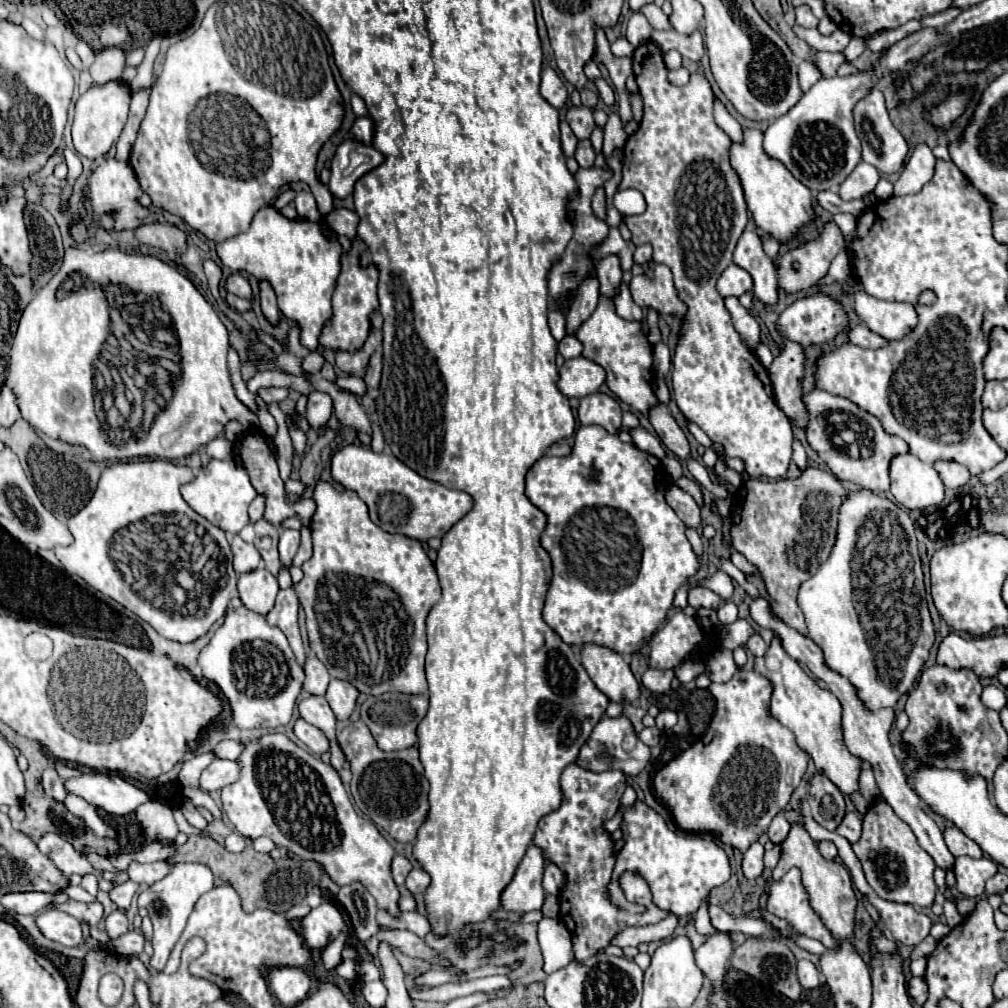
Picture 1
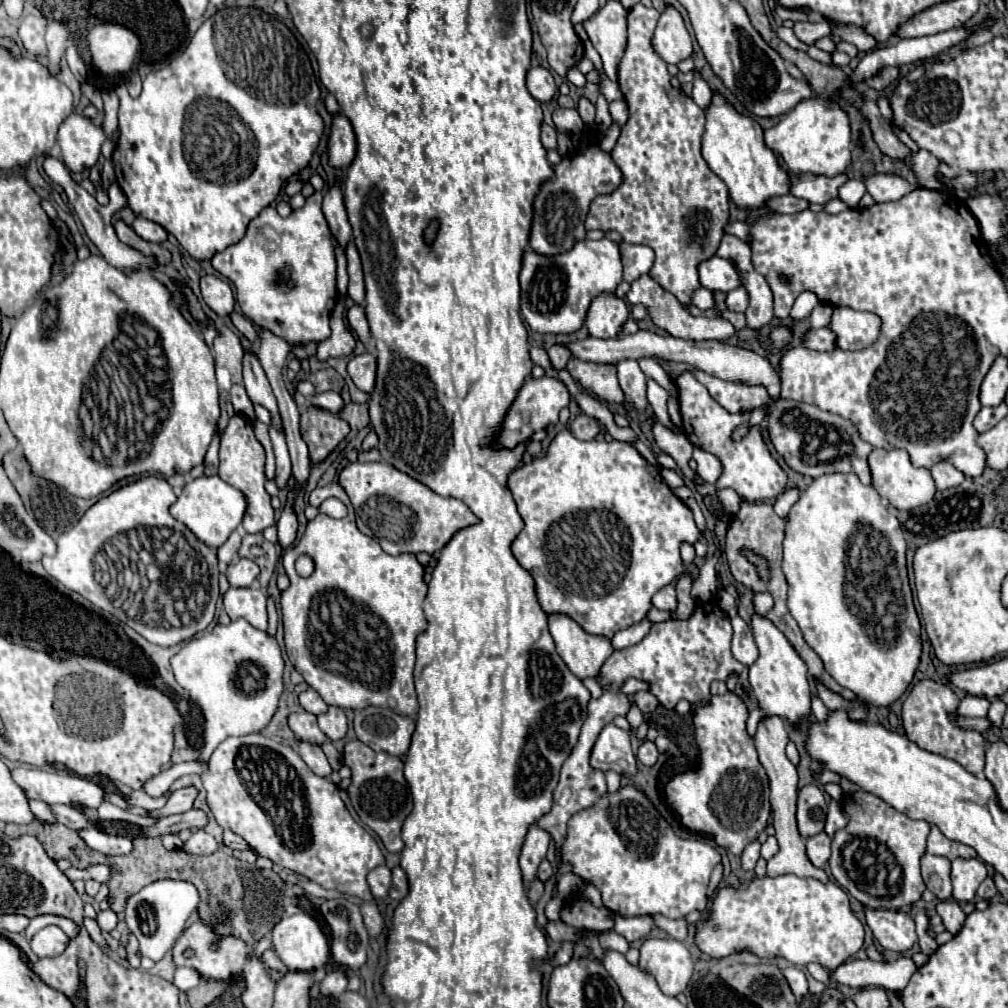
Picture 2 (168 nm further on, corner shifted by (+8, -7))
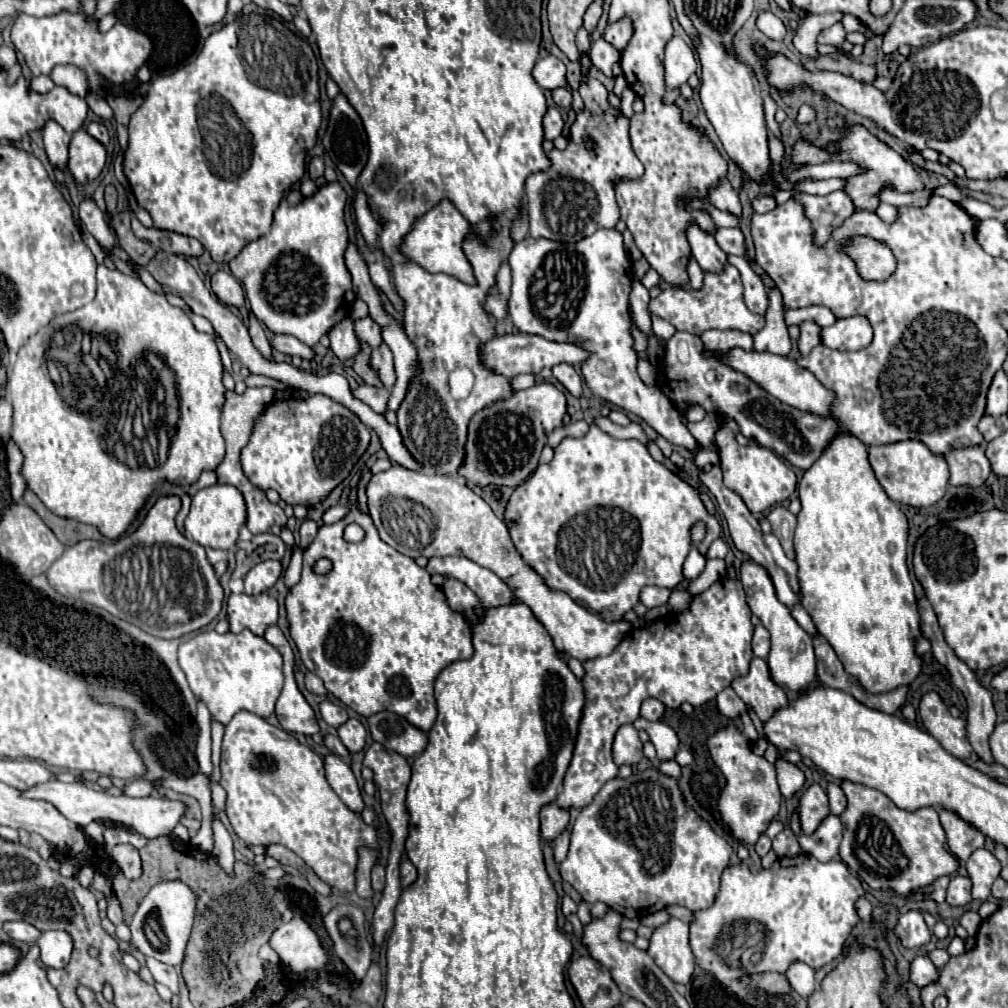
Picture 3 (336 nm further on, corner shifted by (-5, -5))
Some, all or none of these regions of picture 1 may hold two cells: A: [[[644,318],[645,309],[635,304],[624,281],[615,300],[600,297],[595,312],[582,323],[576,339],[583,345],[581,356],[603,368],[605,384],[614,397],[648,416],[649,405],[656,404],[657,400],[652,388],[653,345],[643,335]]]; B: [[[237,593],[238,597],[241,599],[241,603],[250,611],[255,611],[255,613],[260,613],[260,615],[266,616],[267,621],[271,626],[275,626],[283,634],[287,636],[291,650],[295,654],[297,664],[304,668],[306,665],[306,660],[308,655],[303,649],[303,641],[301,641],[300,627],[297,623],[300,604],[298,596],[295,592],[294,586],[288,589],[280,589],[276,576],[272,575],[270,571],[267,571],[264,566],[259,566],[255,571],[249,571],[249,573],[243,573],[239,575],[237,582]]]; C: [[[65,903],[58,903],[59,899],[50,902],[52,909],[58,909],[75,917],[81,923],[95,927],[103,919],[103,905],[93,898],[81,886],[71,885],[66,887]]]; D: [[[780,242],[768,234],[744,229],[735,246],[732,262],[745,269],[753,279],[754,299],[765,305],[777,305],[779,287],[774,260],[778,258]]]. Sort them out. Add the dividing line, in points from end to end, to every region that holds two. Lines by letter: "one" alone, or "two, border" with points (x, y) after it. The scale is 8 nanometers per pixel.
A: two, border (613, 301), (614, 309), (620, 316), (627, 320), (643, 322)
B: two, border (280, 589), (276, 594), (272, 609), (265, 615)
C: two, border (65, 897), (88, 903), (96, 900)
D: two, border (760, 235), (759, 240), (762, 249), (773, 260)

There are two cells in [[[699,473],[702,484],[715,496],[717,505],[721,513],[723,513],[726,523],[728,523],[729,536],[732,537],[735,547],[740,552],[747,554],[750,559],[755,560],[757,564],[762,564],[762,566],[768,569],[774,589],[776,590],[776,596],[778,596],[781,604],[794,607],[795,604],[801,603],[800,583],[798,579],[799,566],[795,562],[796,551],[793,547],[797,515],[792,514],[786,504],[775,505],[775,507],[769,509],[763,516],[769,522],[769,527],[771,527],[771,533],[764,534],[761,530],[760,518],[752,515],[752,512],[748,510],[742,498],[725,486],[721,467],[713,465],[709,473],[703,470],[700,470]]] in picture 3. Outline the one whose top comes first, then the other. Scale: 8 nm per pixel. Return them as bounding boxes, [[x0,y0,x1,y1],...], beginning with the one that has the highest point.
[[699,465,801,607],[763,504,797,559]]

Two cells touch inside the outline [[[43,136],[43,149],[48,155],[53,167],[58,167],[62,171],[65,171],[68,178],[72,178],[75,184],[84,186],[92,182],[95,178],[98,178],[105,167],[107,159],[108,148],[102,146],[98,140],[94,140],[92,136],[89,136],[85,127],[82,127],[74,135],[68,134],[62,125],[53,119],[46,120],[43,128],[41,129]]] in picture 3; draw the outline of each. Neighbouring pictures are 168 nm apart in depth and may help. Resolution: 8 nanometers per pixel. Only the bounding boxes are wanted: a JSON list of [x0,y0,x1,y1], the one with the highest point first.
[[41,119,71,172],[66,127,108,186]]

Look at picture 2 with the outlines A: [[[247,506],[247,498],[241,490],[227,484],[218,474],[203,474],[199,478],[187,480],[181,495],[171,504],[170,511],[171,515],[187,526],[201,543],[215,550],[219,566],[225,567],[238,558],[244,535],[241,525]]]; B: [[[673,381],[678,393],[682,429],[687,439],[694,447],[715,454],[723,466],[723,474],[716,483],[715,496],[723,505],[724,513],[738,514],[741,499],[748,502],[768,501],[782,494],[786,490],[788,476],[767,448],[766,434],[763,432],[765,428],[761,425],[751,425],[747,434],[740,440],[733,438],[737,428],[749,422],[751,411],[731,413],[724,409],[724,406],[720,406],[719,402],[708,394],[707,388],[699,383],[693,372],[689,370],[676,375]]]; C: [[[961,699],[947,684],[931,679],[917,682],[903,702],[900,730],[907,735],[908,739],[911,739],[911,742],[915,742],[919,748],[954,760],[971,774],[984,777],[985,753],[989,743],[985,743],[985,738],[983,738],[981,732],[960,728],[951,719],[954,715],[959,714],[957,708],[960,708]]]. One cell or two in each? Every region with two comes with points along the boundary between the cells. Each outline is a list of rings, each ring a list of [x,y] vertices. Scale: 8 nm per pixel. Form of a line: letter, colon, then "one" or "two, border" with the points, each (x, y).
A: two, border (240, 528), (238, 527), (222, 544), (214, 549)
B: two, border (716, 487), (731, 488), (741, 498)
C: one

